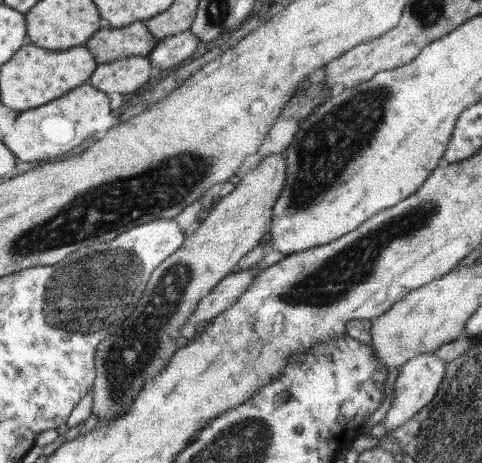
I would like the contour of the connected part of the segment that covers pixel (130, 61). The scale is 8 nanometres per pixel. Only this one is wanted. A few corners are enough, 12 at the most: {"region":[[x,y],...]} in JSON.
{"region":[[150,55],[99,63],[91,83],[130,98],[154,74]]}

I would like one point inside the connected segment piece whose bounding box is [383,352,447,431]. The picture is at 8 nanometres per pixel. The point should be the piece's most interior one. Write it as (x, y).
(418, 380)

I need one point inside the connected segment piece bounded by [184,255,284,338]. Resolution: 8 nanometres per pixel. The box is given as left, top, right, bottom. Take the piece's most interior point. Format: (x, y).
(224, 296)

